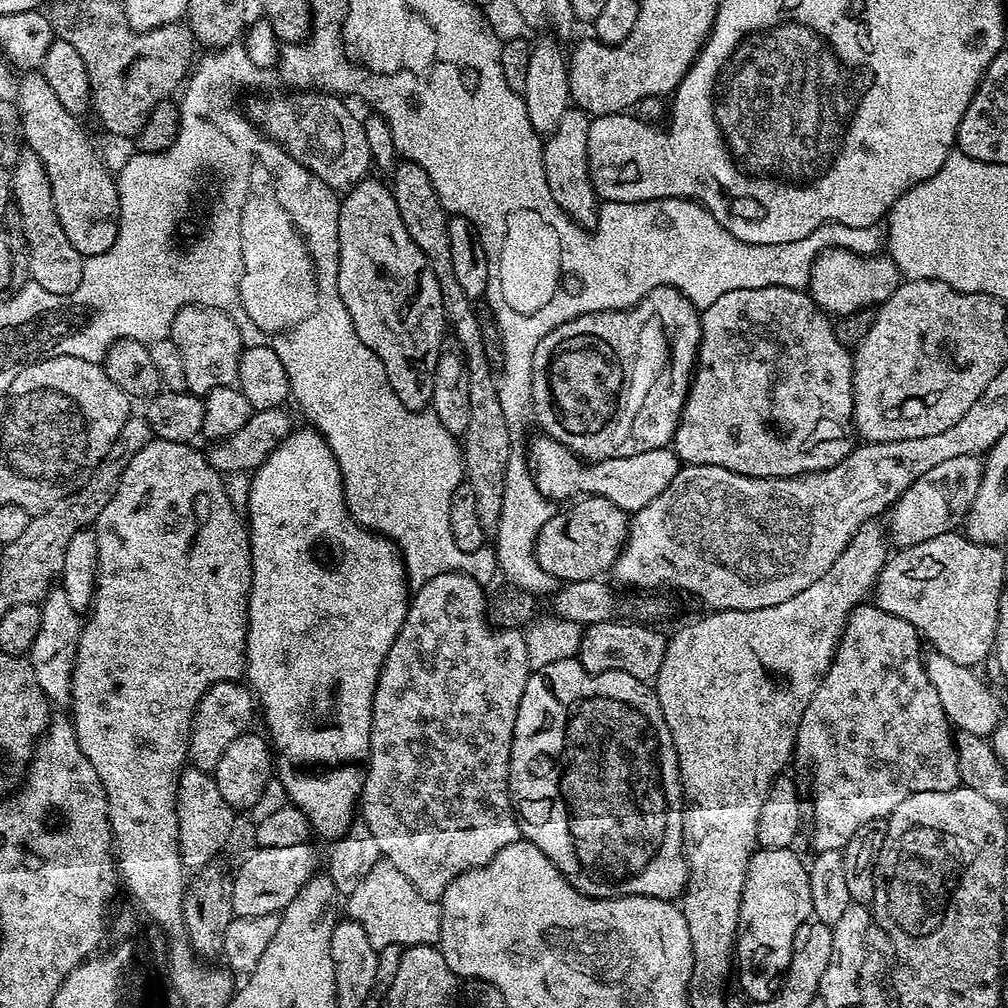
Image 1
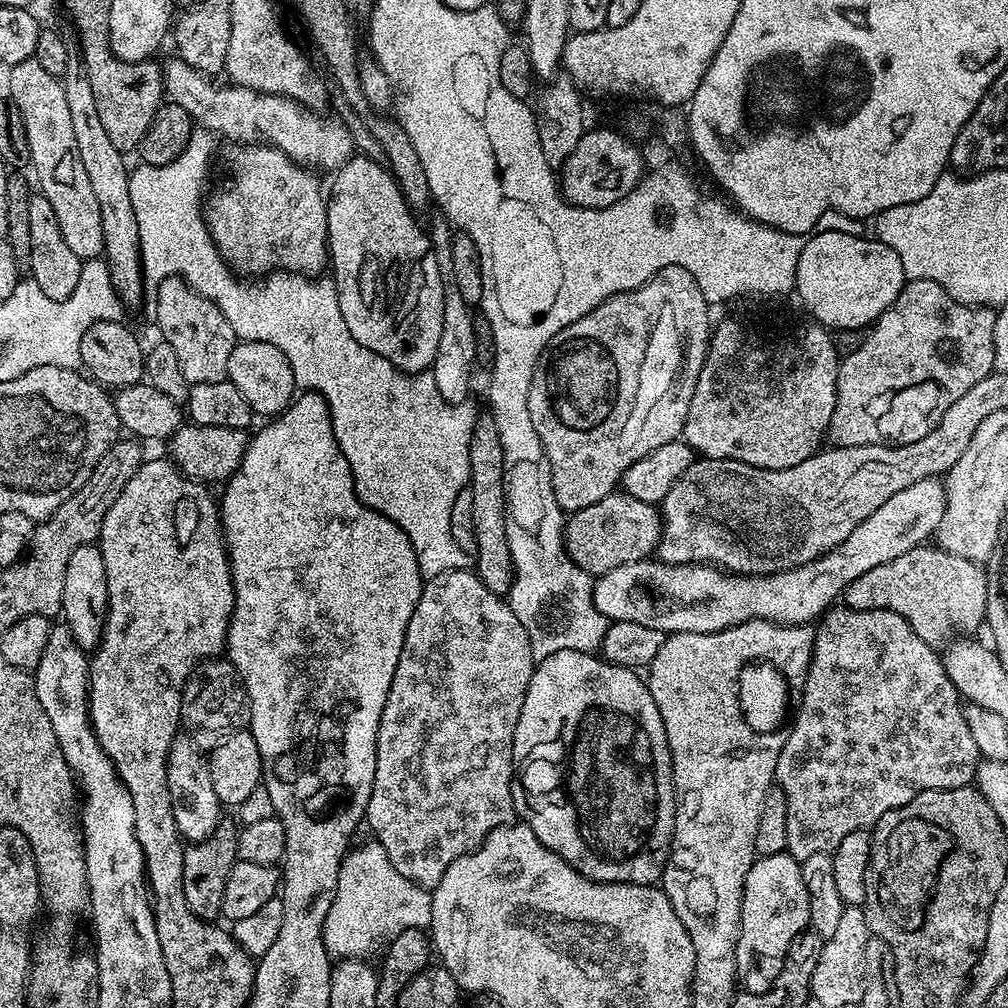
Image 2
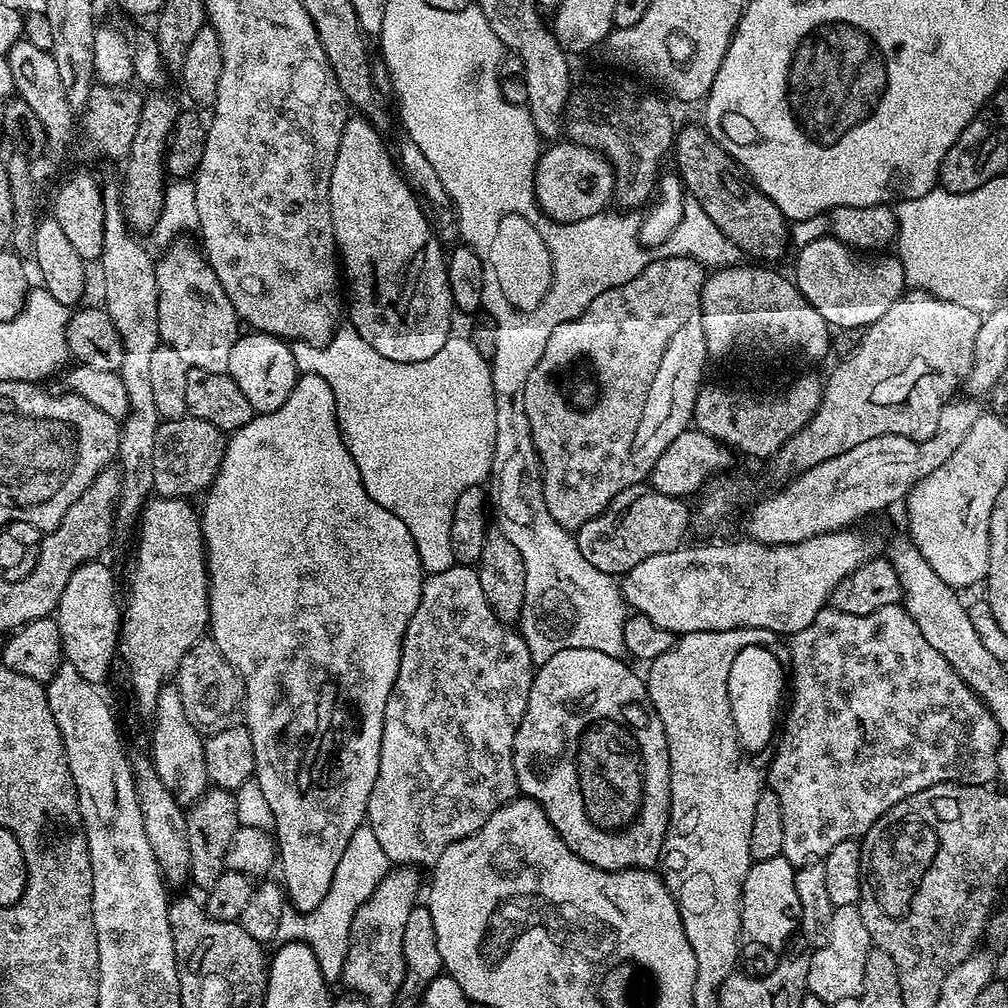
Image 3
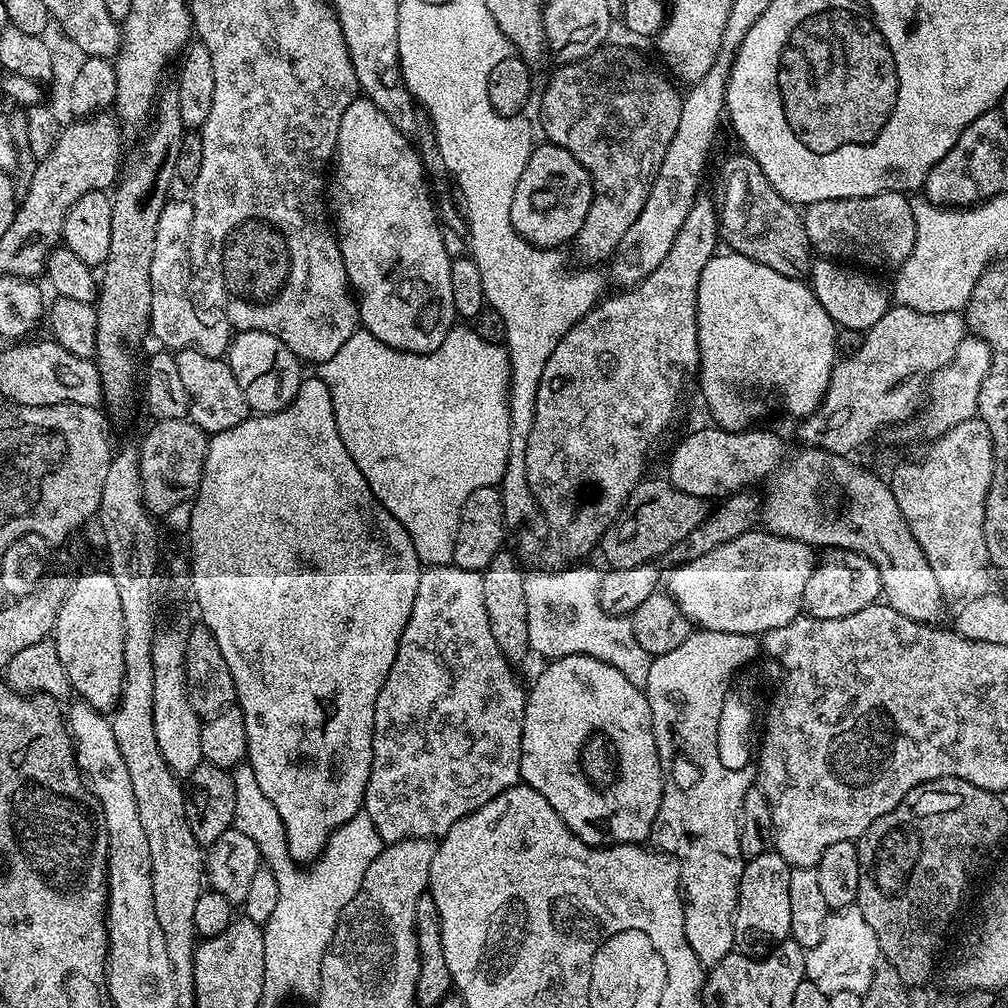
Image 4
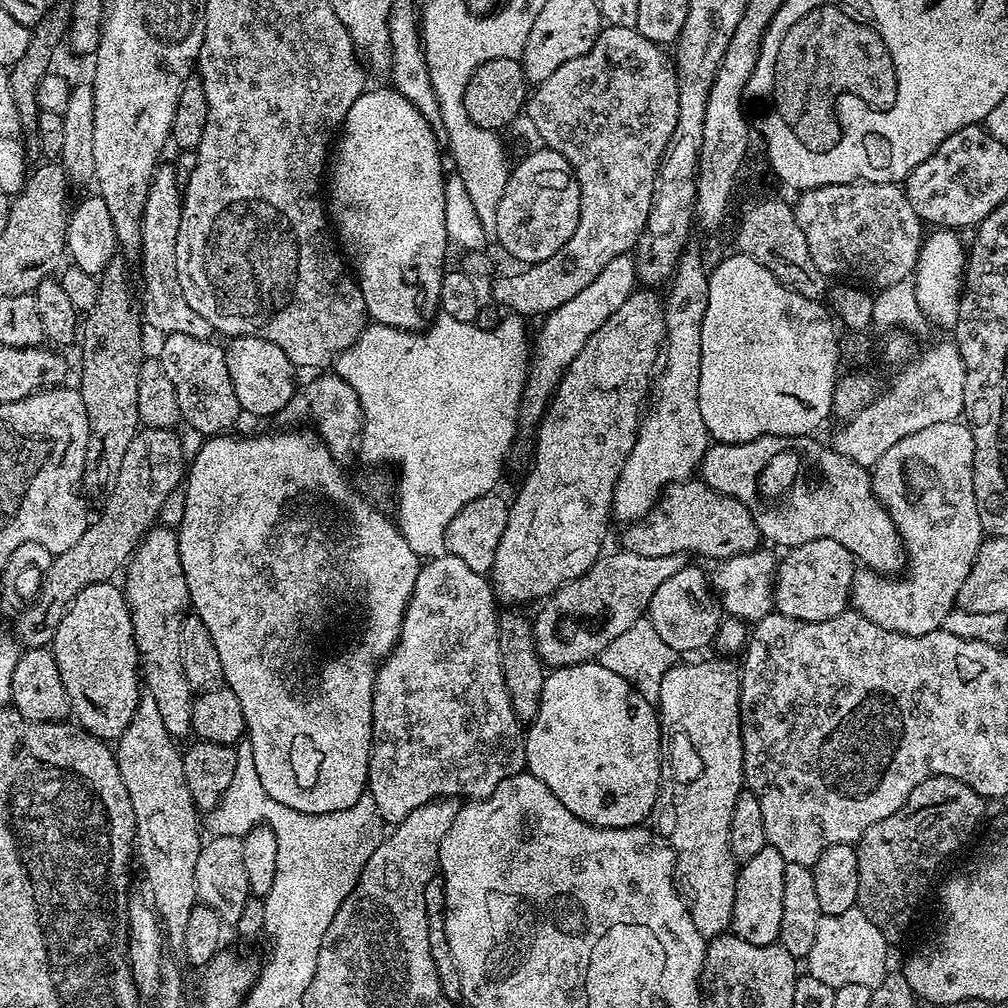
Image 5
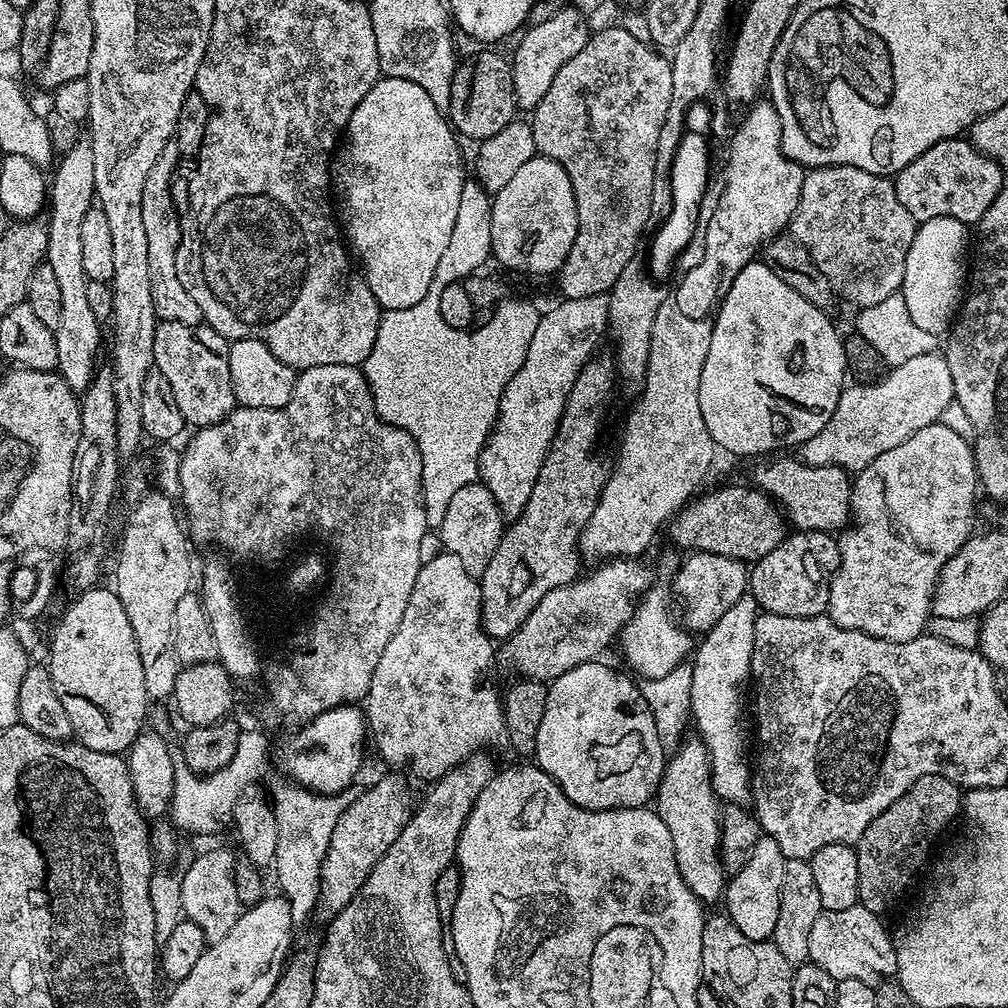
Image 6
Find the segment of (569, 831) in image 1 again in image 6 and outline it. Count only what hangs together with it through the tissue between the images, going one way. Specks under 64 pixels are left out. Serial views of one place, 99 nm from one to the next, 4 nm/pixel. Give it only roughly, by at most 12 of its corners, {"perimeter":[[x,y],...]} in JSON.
{"perimeter":[[639,683],[548,684],[537,768],[595,812],[655,797],[666,749]]}

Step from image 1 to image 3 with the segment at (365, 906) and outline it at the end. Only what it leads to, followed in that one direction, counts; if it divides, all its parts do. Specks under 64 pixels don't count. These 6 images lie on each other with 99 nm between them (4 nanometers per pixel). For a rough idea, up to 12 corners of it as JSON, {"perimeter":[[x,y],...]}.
{"perimeter":[[372,828],[347,843],[314,911],[286,906],[279,943],[302,941],[343,977],[354,914],[390,870]]}

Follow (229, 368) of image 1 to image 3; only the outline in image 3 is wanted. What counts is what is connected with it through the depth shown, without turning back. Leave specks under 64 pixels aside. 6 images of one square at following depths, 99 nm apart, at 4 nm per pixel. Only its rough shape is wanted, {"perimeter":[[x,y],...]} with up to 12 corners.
{"perimeter":[[199,251],[156,260],[158,330],[189,368],[227,372],[242,334]]}

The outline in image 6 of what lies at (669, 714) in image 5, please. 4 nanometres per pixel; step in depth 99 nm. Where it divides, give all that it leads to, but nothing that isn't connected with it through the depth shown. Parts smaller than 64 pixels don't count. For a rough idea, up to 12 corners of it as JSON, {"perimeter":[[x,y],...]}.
{"perimeter":[[698,738],[667,757],[654,810],[686,886],[705,905],[726,887],[720,809]]}

